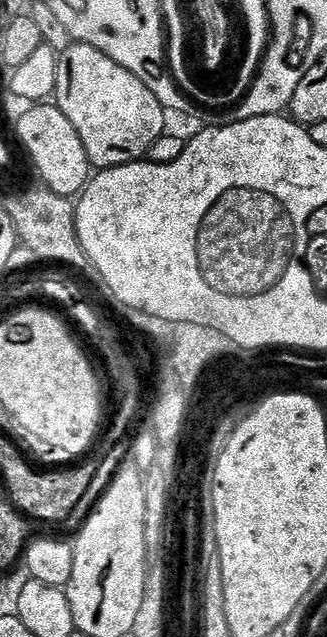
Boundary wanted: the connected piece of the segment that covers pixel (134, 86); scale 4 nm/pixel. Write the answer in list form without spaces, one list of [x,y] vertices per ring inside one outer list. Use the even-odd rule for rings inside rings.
[[[70,43],[60,55],[55,104],[63,111],[63,115],[67,115],[67,119],[71,119],[71,127],[79,131],[79,139],[83,139],[90,166],[100,171],[142,160],[148,154],[151,143],[155,143],[155,139],[165,136],[167,132],[167,110],[159,103],[159,99],[151,95],[149,88],[135,74],[91,45]]]

